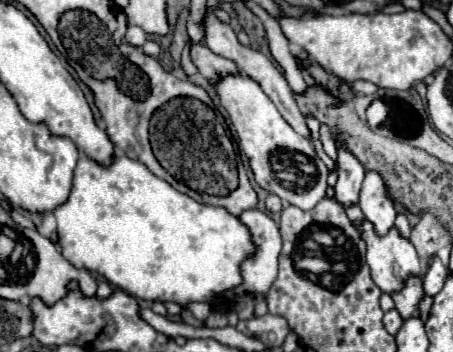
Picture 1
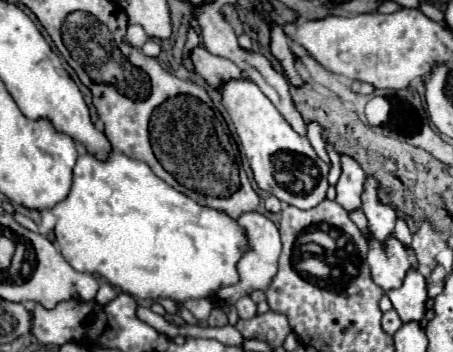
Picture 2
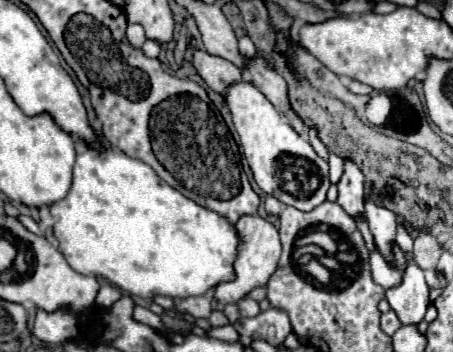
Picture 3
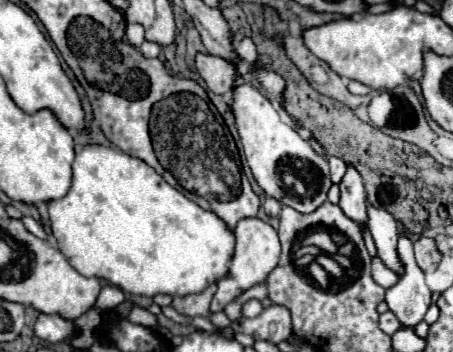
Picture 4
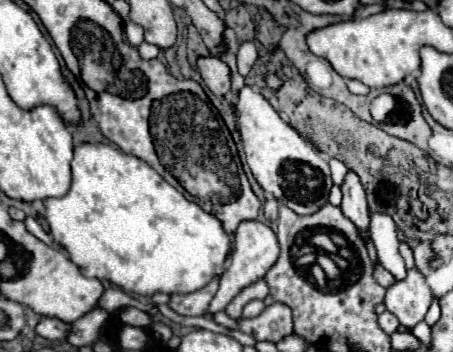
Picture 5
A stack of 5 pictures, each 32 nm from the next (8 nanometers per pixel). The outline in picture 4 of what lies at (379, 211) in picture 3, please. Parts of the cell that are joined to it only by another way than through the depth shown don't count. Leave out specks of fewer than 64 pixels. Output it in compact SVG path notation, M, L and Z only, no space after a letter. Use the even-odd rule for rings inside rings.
M368 204L368 228L374 236L378 256L382 258L382 262L390 270L404 274L402 260L398 258L398 252L396 252L396 240L398 240L396 218L390 212L384 212L384 208L376 208L376 206Z

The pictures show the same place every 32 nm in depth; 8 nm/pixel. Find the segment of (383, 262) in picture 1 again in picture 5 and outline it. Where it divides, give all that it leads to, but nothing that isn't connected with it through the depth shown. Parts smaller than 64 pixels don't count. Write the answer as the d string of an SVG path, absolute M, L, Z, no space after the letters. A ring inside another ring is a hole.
M376 262L376 266L374 266L374 278L376 278L376 282L378 282L380 286L384 286L384 288L390 288L390 286L396 282L396 278L394 278L386 268L380 268L378 262Z

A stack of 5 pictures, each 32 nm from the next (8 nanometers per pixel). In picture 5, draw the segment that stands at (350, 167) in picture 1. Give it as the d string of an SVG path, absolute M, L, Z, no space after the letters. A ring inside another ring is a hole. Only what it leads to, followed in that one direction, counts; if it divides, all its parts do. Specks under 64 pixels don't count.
M348 170L346 178L344 178L344 184L340 188L342 188L340 208L342 208L344 216L350 218L358 226L362 238L368 238L370 236L370 232L368 232L370 212L368 212L368 204L366 204L366 192L364 192L356 172Z

